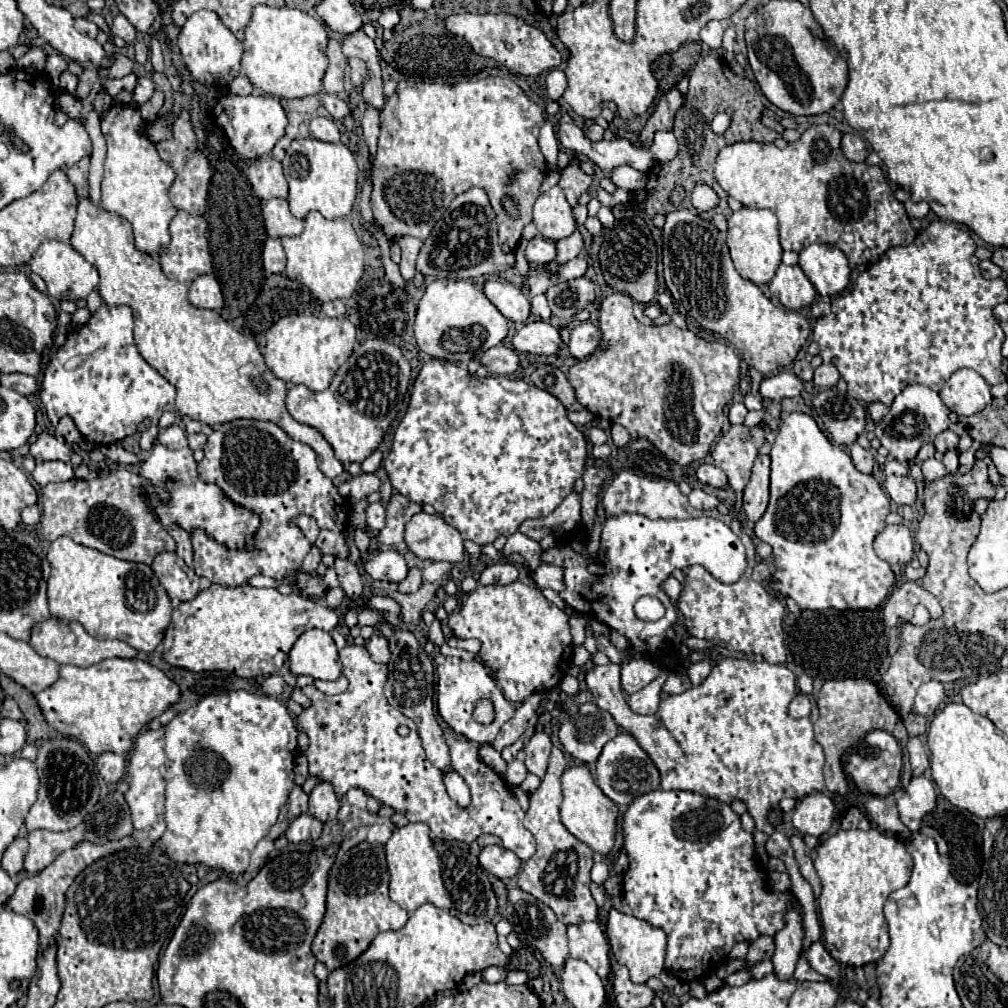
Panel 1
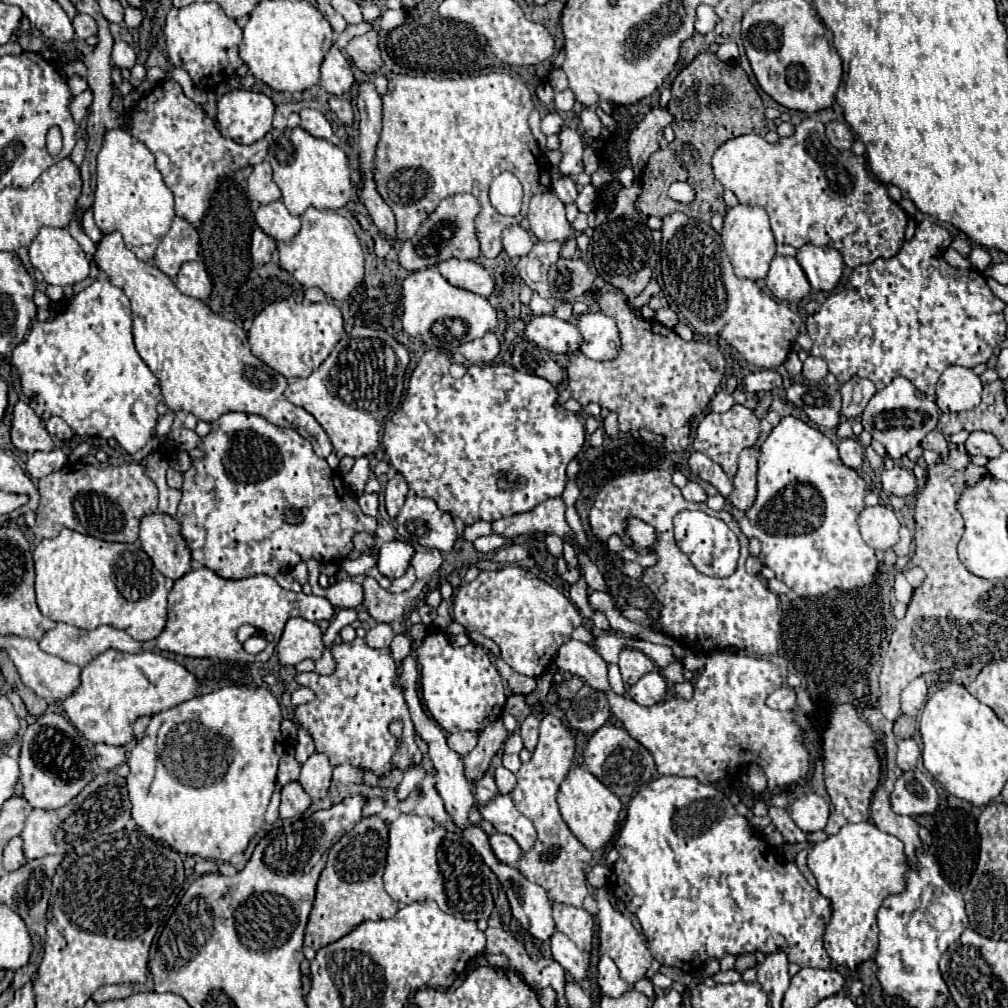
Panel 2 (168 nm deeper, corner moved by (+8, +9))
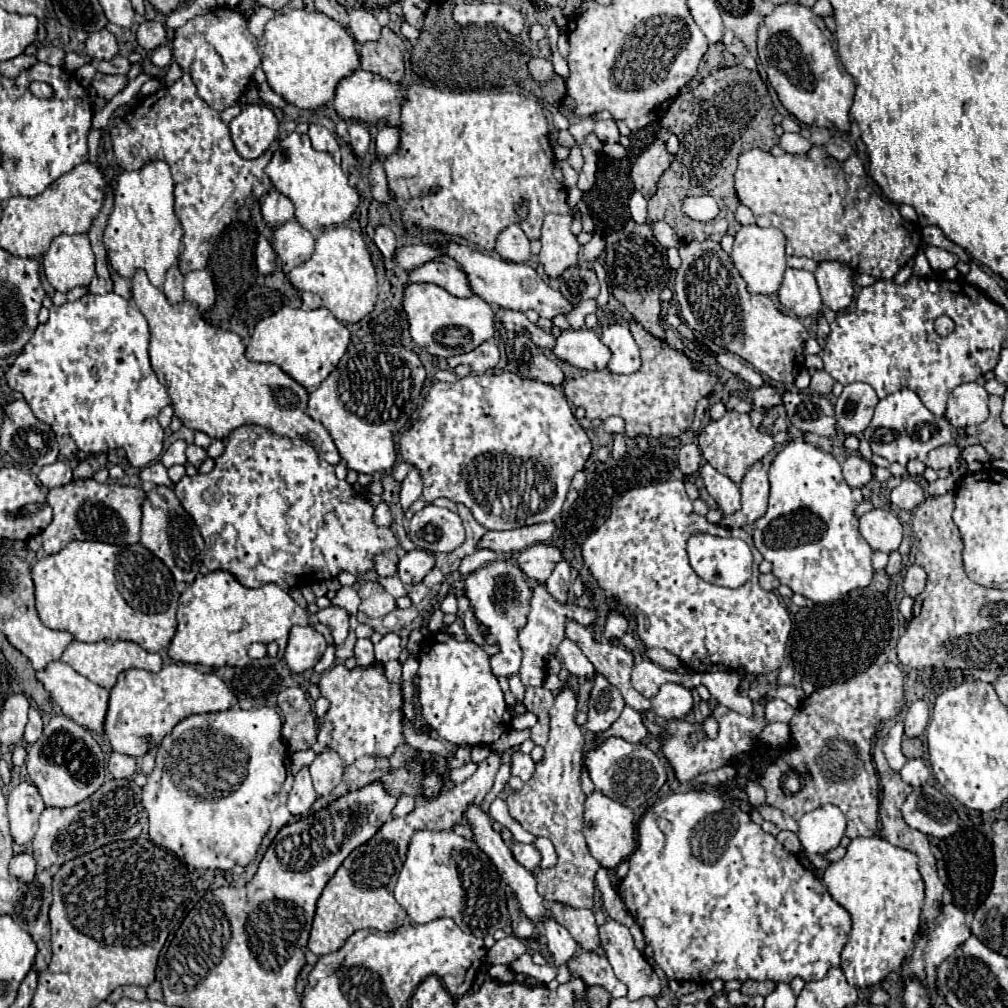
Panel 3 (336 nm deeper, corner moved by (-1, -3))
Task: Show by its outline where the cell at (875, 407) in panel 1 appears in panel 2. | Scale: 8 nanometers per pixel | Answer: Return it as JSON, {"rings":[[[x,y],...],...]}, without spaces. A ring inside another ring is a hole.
{"rings":[[[850,378],[840,386],[840,394],[842,394],[840,410],[842,416],[854,420],[864,412],[868,400],[876,394],[876,386],[868,378]]]}

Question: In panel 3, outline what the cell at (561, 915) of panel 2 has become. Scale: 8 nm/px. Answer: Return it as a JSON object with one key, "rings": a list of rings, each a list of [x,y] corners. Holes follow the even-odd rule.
{"rings":[[[559,902],[549,904],[549,910],[585,952],[595,952],[599,948],[599,930],[591,910],[573,910]]]}

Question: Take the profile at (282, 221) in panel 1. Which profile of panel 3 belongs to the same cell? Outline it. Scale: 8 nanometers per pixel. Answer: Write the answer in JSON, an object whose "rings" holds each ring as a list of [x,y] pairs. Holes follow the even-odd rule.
{"rings":[[[289,220],[273,228],[273,248],[287,274],[301,262],[307,262],[313,254],[313,236],[297,220]]]}

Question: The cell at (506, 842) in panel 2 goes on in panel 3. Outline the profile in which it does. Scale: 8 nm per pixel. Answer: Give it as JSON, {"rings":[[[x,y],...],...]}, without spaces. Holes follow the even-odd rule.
{"rings":[[[515,842],[513,848],[511,848],[511,852],[513,852],[515,860],[517,860],[521,866],[525,866],[527,870],[533,872],[533,870],[539,868],[541,856],[537,854],[537,850],[535,850],[533,844],[521,844],[521,842]]]}

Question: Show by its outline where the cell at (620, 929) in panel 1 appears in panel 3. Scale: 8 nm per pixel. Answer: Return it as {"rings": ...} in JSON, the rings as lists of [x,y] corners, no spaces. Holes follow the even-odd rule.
{"rings":[[[607,918],[607,922],[599,928],[599,938],[601,938],[601,948],[605,950],[607,960],[613,966],[615,976],[629,988],[629,994],[627,994],[629,1000],[639,1000],[643,996],[651,996],[651,998],[659,996],[659,992],[661,992],[659,976],[653,972],[649,962],[643,958],[641,950],[635,946],[635,940],[625,924],[621,924],[613,918]]]}

